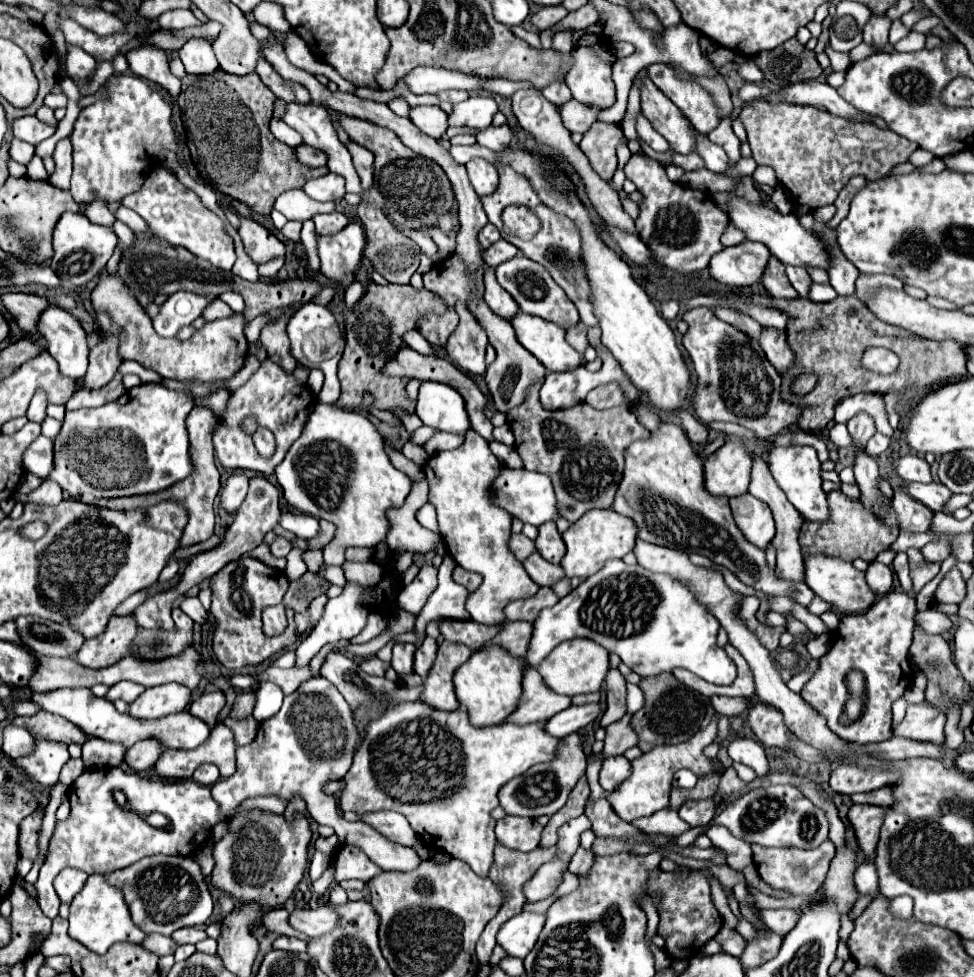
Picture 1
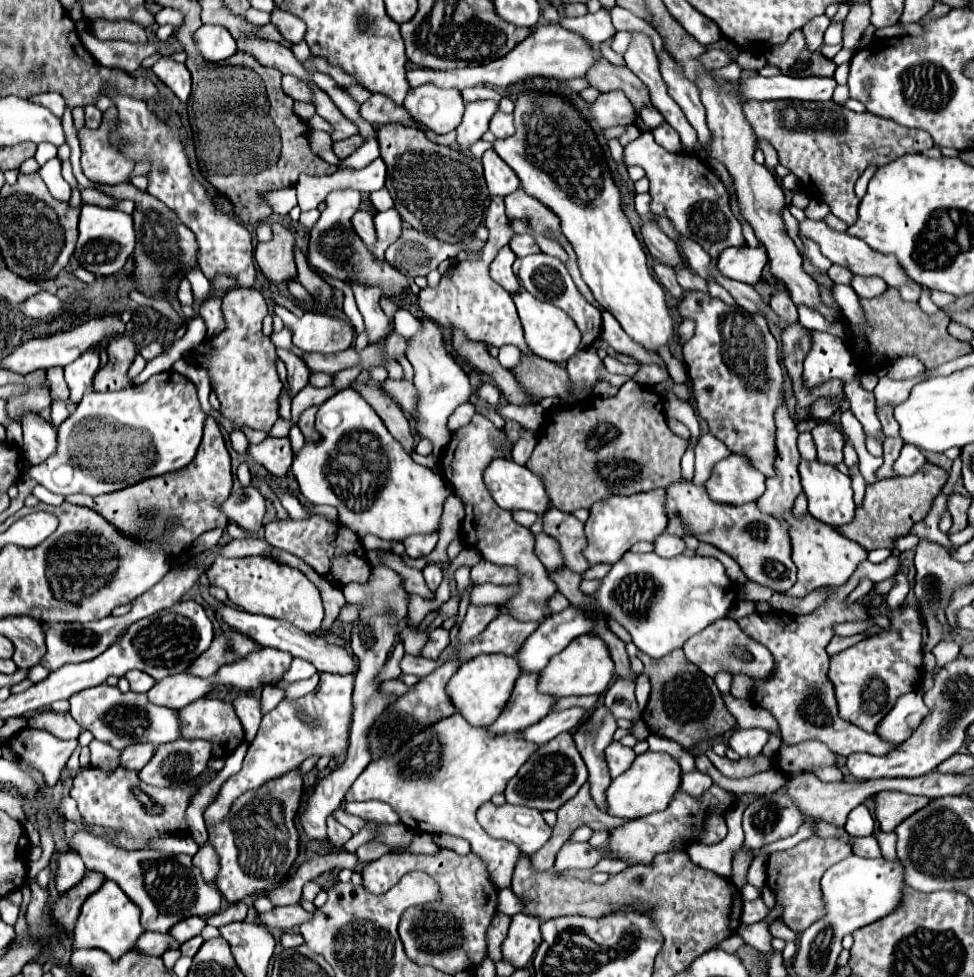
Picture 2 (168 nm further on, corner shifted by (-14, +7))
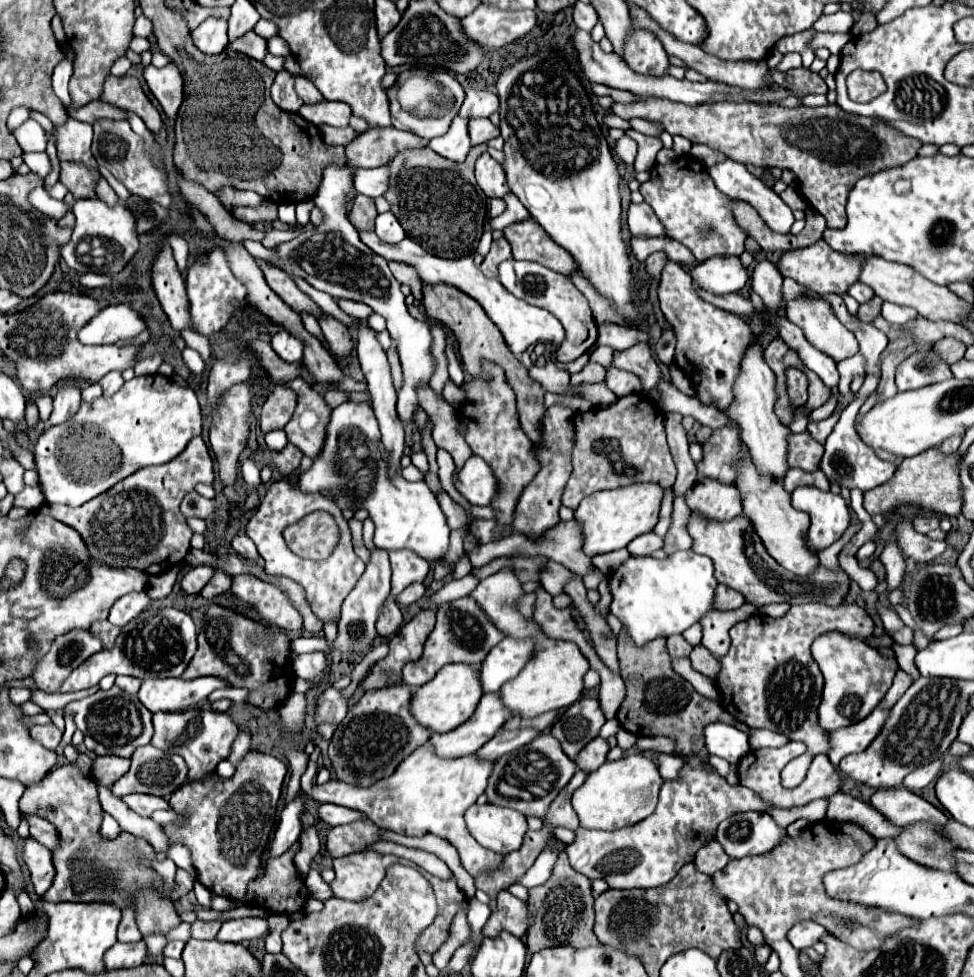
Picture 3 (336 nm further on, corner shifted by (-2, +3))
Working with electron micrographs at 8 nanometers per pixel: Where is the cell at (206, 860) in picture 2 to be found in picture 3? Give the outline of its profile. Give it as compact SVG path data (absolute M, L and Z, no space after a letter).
M178 869L178 873L176 873L176 885L177 888L172 892L172 899L174 901L179 900L182 895L186 895L190 889L192 889L192 877L186 873L186 871L182 871L182 869Z

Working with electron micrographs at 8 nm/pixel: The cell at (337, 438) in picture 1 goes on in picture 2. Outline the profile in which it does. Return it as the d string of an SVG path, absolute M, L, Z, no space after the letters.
M342 389L320 405L316 415L316 429L320 431L322 439L318 443L306 443L292 463L300 491L308 503L326 503L336 507L340 513L340 523L352 529L358 537L372 533L386 541L404 541L410 535L428 535L440 531L442 505L452 493L448 481L440 473L414 463L412 457L400 447L400 443L390 437L376 411L354 389Z

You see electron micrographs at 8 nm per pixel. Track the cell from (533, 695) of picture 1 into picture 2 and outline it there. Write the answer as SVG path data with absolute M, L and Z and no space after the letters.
M536 673L520 675L518 681L514 683L514 693L510 695L510 701L506 703L506 709L500 713L494 725L486 729L492 735L514 733L538 723L544 715L548 715L552 711L554 697L542 695L536 689L536 685L538 685Z

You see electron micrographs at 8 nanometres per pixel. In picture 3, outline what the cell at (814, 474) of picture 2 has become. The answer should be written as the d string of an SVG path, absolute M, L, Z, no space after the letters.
M798 487L792 493L792 505L810 515L808 545L814 551L830 547L850 525L850 511L842 495L818 487Z

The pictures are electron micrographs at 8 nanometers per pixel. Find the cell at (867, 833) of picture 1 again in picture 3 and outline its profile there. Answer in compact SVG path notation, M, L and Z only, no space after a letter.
M906 787L878 789L872 795L872 807L896 827L904 827L914 821L934 821L936 825L946 825L948 821L948 817L940 809L908 791Z

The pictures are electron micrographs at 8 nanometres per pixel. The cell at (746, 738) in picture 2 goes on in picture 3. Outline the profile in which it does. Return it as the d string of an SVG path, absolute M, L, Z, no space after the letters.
M710 723L710 727L704 729L704 737L706 749L728 763L738 763L746 753L750 753L748 735L726 723Z

